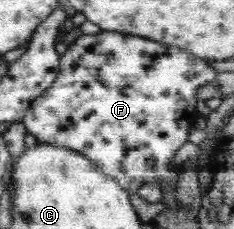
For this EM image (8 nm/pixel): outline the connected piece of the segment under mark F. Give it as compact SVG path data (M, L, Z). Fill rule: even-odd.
M99 32L95 35L81 34L76 37L72 44L67 47L66 52L60 56L60 70L49 89L45 90L29 107L28 112L20 119L27 128L27 131L33 134L37 141L43 144L57 145L61 148L69 148L74 152L79 152L87 159L97 163L101 171L109 177L119 182L119 186L125 189L130 195L139 193L139 190L147 183L165 183L169 187L169 195L165 197L167 206L175 207L175 181L177 181L177 173L171 173L167 167L171 167L171 159L175 155L175 151L185 145L189 139L189 132L192 124L199 119L199 113L195 109L197 107L197 89L199 86L213 82L218 75L217 70L209 67L208 60L198 58L189 51L177 49L177 47L169 47L169 45L157 45L155 41L145 41L143 37L129 37L119 32Z

